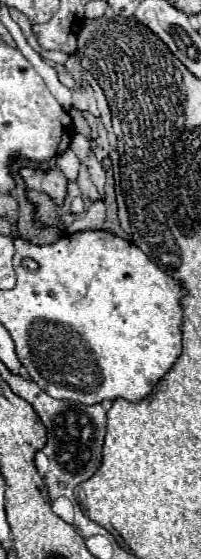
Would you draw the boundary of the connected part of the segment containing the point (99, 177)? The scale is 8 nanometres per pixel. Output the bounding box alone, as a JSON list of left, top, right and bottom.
[88,154,106,200]

